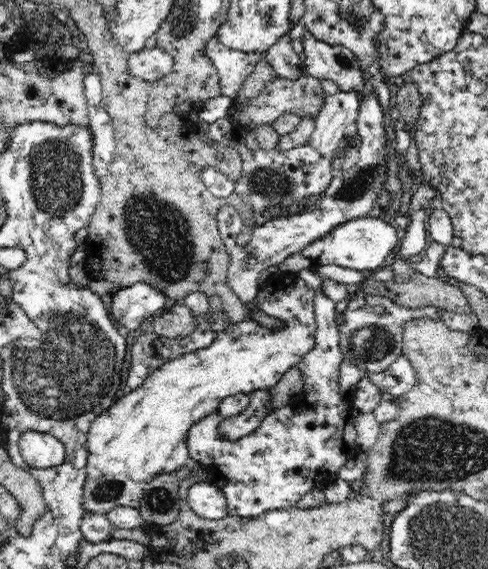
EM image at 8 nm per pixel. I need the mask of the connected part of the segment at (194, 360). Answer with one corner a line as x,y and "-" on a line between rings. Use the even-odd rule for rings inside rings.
274,271
259,290
253,305
268,317
276,318
283,323
281,328
268,330
260,322
251,319
252,306
246,305
250,311
248,320
231,323
226,329
216,332
214,341
205,348
185,353
180,357
168,360
156,368
150,375
127,395
117,399
111,408
106,409
93,421
87,434
88,464
86,482
82,493
84,515
88,512
106,515
117,505
139,509
144,489
150,481
163,474
177,473
184,468
191,457
186,445
188,431
202,418
217,414
220,403
232,394
251,394
254,390
274,387
280,377
302,361
302,357
316,345
316,316
314,307
314,291
299,276

